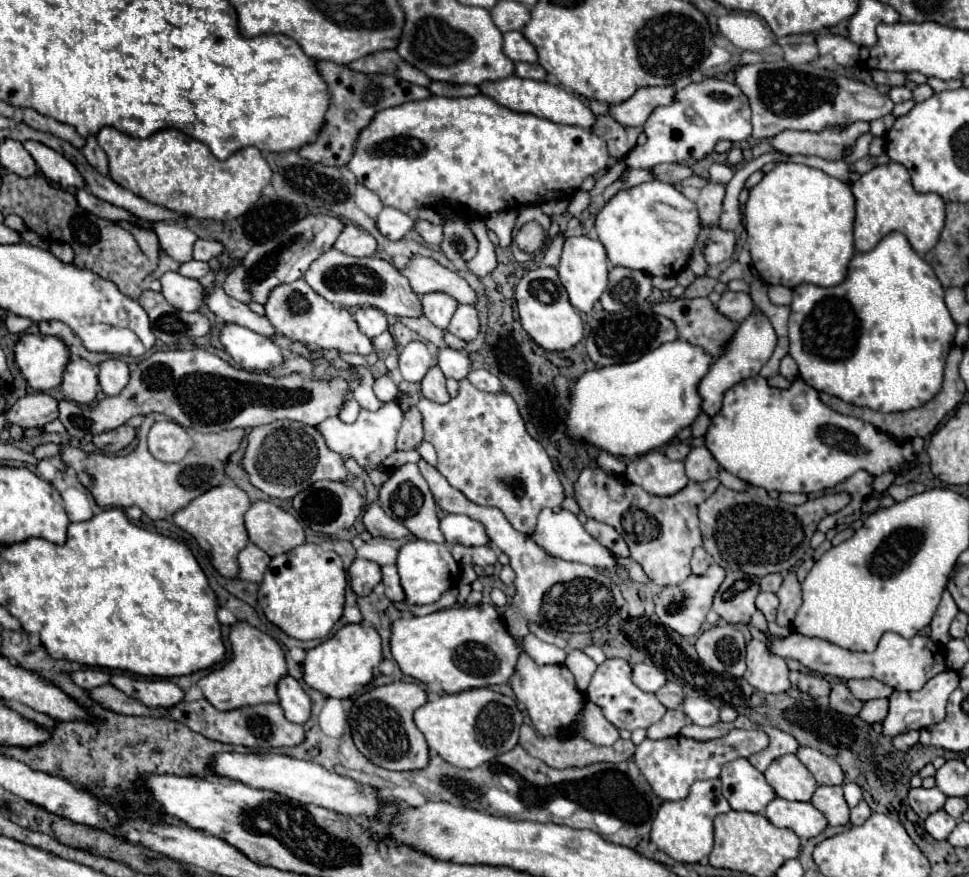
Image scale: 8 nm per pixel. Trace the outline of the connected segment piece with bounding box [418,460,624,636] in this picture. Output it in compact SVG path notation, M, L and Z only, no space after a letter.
M426 460L418 462L418 468L428 482L436 504L444 512L452 514L466 514L472 520L478 520L484 524L488 538L510 558L510 566L516 574L514 578L514 596L510 598L508 606L504 608L504 624L512 636L526 636L530 634L530 624L536 624L546 630L554 632L592 632L608 620L620 604L624 604L622 594L612 578L608 578L604 572L600 572L594 566L580 564L580 562L566 562L560 558L550 558L540 552L540 548L532 542L528 534L522 534L514 530L504 514L498 508L478 506L470 502L462 492L452 488L448 480Z

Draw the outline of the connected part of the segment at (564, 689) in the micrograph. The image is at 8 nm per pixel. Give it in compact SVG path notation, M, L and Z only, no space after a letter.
M526 652L520 654L516 662L516 670L510 676L510 686L516 694L516 700L526 706L526 712L534 724L536 732L542 736L560 736L560 732L570 732L572 724L580 716L580 710L584 706L584 696L574 684L572 672L564 666L540 666L536 664Z

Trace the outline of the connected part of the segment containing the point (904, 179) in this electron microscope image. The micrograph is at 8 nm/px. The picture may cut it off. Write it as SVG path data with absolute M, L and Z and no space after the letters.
M888 162L872 168L852 182L856 198L854 246L858 252L870 252L888 232L902 232L910 246L924 256L938 240L944 226L944 200L936 194L918 194L910 184L908 170L898 162Z

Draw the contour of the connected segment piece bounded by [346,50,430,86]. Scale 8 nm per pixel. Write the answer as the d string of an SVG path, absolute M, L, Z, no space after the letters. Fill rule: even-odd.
M380 50L376 54L368 54L364 58L358 58L350 64L346 64L346 68L362 72L362 74L390 74L390 76L396 76L400 80L406 80L406 82L418 84L418 86L430 84L428 76L424 76L420 70L416 70L410 64L406 64L404 60L400 60L396 50Z

